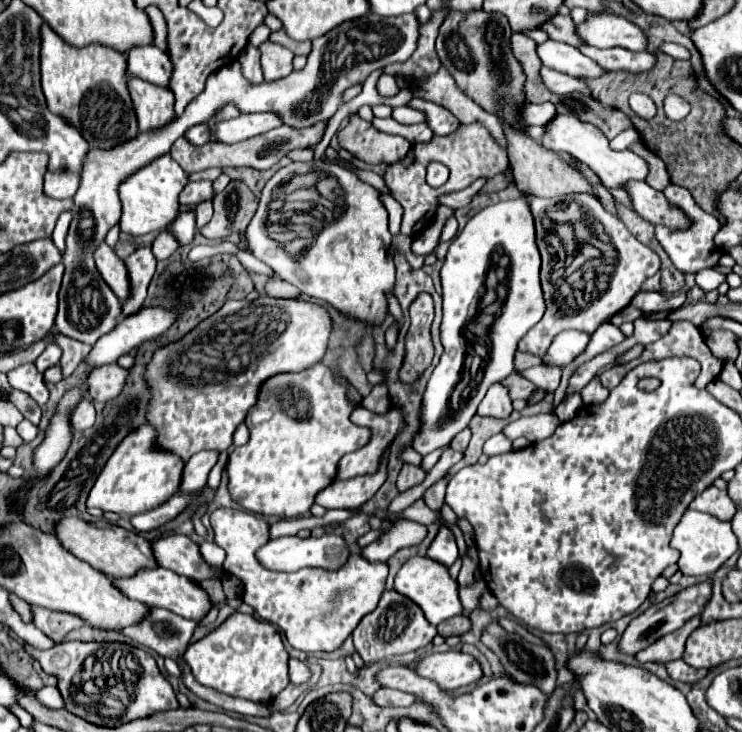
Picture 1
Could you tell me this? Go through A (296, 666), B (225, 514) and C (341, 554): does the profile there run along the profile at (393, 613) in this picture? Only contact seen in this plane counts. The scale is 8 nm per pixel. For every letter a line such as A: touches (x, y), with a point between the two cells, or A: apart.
A: apart
B: touches (369, 612)
C: apart

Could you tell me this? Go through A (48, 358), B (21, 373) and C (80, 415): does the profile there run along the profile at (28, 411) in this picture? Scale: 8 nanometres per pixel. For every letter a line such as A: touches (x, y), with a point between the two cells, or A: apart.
A: apart
B: touches (26, 393)
C: apart

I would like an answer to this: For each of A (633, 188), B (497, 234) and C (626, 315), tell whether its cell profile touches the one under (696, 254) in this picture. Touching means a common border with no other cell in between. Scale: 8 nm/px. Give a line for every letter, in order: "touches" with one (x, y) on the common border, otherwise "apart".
A: touches (680, 210)
B: apart
C: apart

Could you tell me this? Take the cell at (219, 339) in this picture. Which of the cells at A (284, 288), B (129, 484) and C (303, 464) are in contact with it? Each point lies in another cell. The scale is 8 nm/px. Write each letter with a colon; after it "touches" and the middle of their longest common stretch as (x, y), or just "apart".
A: touches (281, 297)
B: touches (162, 449)
C: touches (274, 375)

